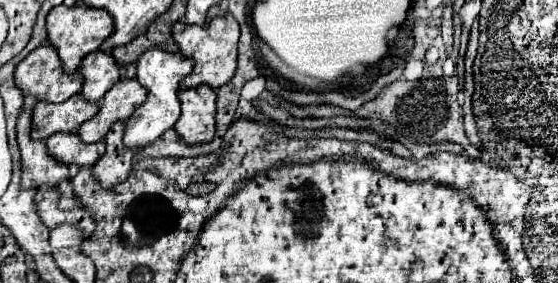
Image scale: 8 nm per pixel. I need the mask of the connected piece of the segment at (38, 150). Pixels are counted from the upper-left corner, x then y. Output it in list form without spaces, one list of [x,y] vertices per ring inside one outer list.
[[[22,109],[18,113],[18,123],[16,123],[18,145],[20,145],[20,153],[22,153],[22,189],[38,189],[38,187],[44,187],[44,185],[48,185],[48,187],[60,185],[68,177],[68,165],[54,159],[44,141],[34,141],[30,137],[30,127],[32,127],[32,111]]]

